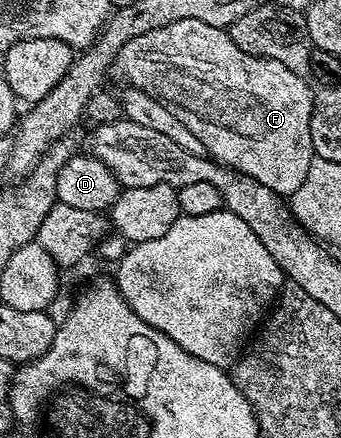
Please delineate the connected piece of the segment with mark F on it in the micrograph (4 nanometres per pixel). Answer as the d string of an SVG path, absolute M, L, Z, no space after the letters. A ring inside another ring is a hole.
M181 18L181 22L169 22L169 26L154 28L149 34L125 42L117 57L118 64L130 87L141 88L171 107L220 164L257 178L261 186L269 186L269 190L284 198L290 198L297 186L305 182L313 159L309 118L315 98L312 85L281 66L281 62L245 54L235 45L227 28L209 26L209 22L197 22L197 18Z

